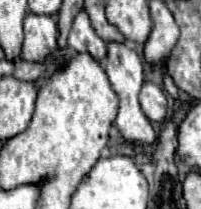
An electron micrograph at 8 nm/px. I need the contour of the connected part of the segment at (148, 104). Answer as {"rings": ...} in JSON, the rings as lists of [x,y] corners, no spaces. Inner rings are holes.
{"rings":[[[145,82],[139,92],[141,110],[153,122],[163,122],[167,118],[167,94],[153,82]]]}

